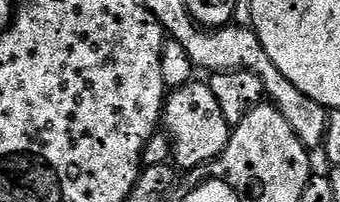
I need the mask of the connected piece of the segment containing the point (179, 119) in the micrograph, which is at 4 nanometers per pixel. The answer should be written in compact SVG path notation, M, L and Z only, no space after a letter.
M198 81L187 83L184 87L176 87L166 96L161 123L170 135L176 168L202 168L215 162L229 145L233 130L225 121L225 113L221 113L221 105L217 105L217 97L213 97L211 86Z

